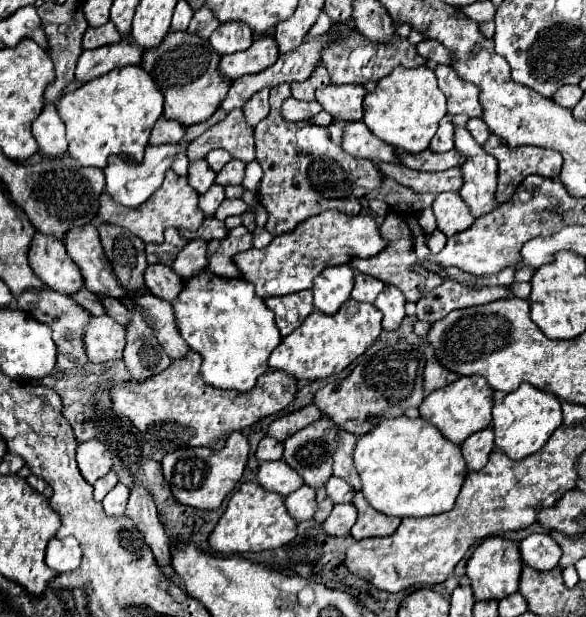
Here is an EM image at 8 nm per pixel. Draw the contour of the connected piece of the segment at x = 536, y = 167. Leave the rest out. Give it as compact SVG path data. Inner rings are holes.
M468 119L466 129L492 157L498 159L498 167L500 167L500 171L498 171L498 191L496 191L498 203L508 201L514 195L514 191L518 189L518 185L528 175L540 175L540 177L548 177L548 179L556 179L560 175L564 161L562 161L562 155L558 151L542 149L542 147L516 147L516 149L512 149L506 141L500 141L500 137L496 137L482 119Z

